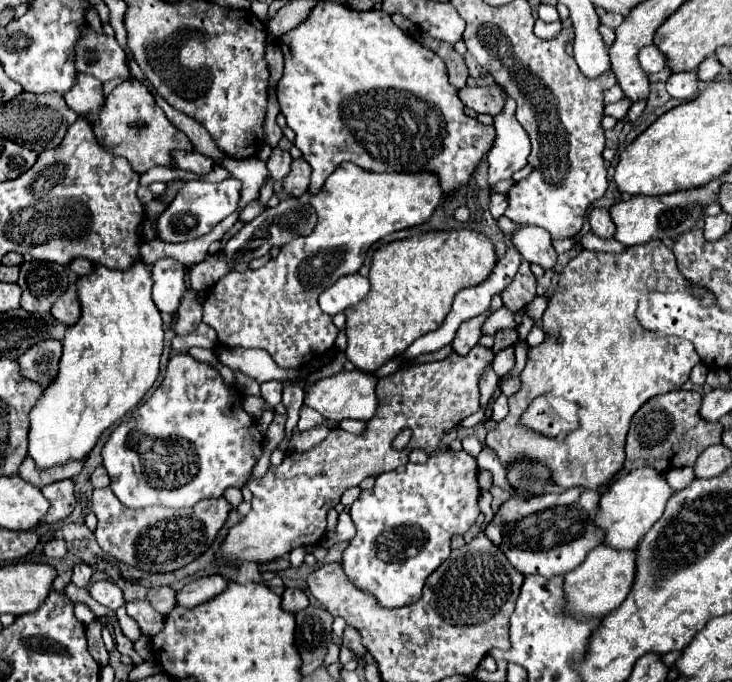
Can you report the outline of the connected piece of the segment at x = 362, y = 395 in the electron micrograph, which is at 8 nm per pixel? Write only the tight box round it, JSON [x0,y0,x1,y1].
[304,370,378,422]

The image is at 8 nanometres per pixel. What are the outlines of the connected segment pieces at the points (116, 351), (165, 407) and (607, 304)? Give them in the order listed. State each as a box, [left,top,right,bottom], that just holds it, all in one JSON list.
[[28,260,164,468],[102,354,262,508],[486,240,716,490]]

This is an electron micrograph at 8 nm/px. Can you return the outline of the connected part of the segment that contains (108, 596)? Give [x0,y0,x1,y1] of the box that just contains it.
[90,582,124,610]

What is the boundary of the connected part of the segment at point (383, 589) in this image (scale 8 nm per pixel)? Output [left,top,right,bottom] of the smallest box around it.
[342,448,482,608]

